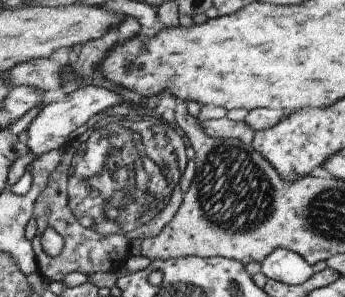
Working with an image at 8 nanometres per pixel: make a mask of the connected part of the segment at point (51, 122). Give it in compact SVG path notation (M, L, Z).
M88 84L68 95L61 101L45 105L37 118L28 127L27 147L33 155L41 156L52 150L64 148L69 143L69 134L82 125L90 125L92 121L103 115L103 111L115 105L123 104L122 97L103 87Z

